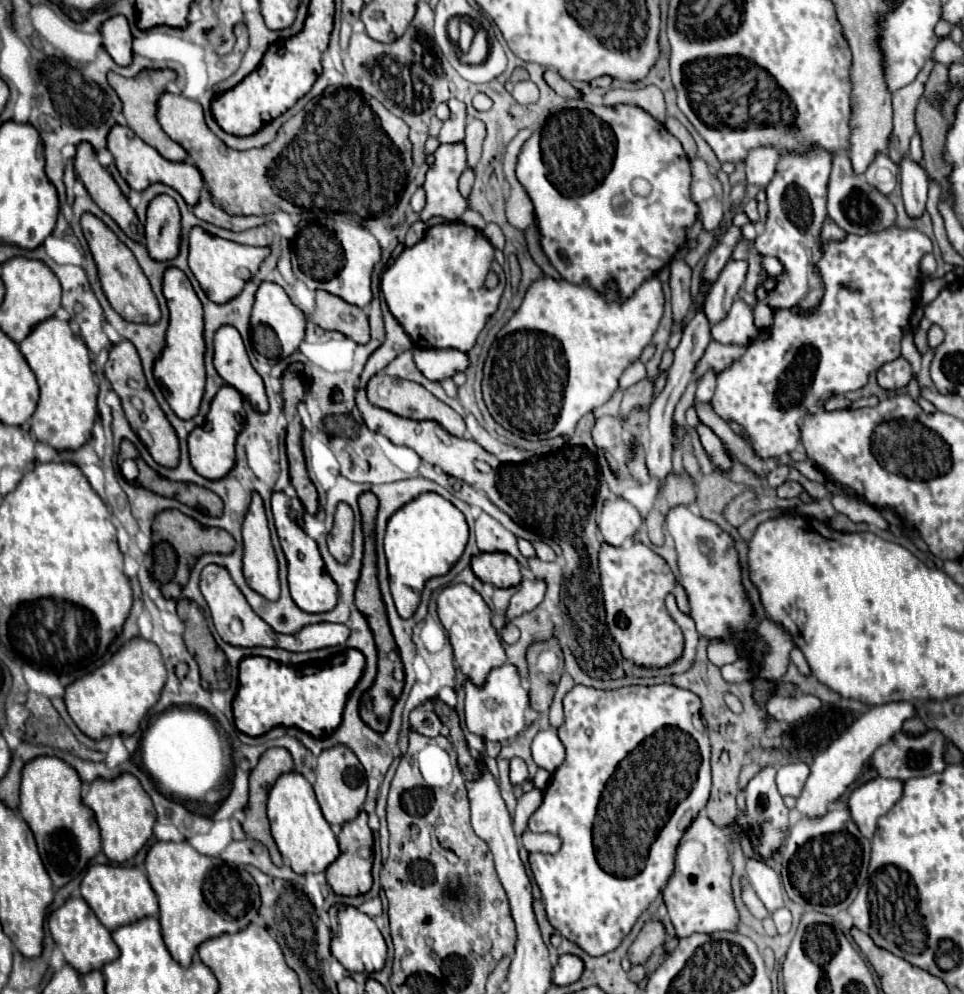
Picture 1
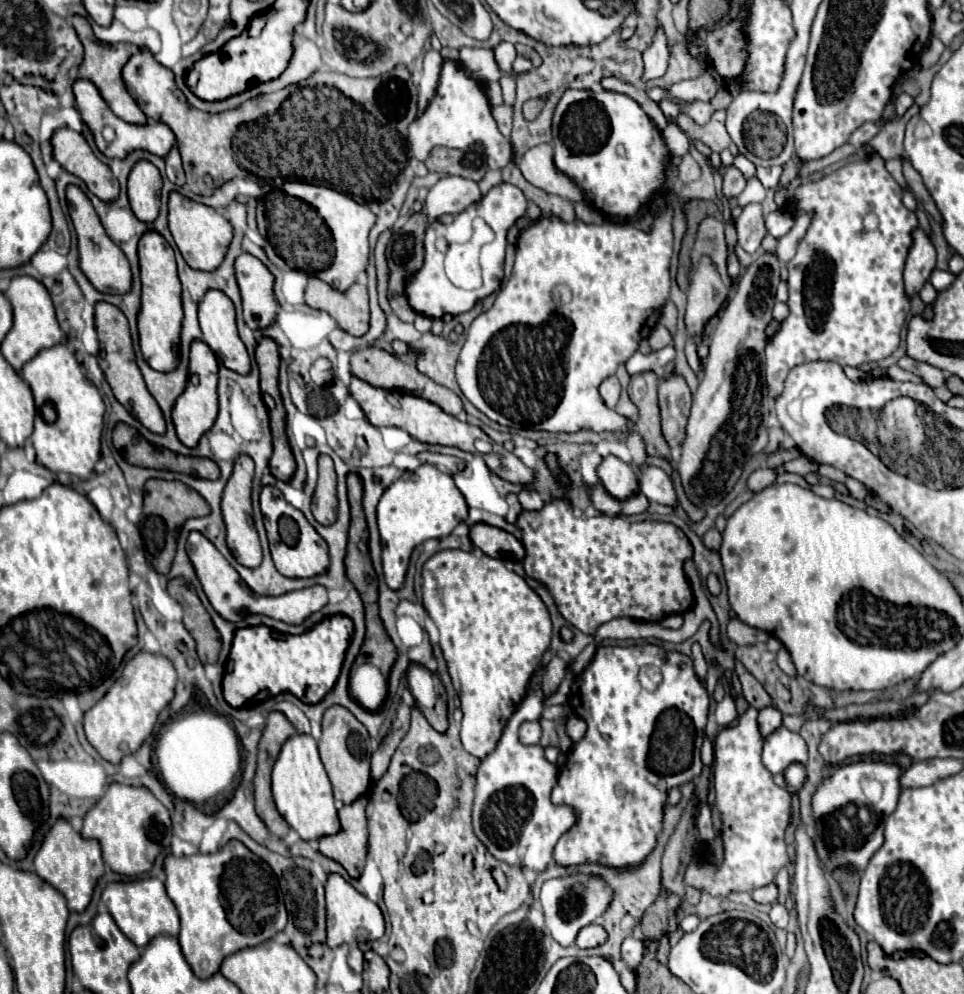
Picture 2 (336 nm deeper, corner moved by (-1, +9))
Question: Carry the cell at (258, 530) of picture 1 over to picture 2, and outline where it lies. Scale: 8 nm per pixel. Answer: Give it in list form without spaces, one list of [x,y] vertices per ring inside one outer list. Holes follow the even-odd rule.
[[[240,456],[234,462],[234,472],[226,484],[224,496],[222,496],[222,514],[224,514],[224,522],[226,522],[226,542],[228,548],[232,550],[234,558],[246,566],[246,568],[258,568],[262,562],[262,550],[260,550],[260,538],[258,532],[254,528],[254,520],[252,520],[252,478],[254,478],[254,462],[250,456]]]

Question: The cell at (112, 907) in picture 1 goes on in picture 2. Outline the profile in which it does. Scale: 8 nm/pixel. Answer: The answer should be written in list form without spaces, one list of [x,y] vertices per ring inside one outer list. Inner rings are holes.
[[[138,878],[130,882],[112,882],[102,892],[102,902],[112,914],[118,928],[138,946],[144,948],[156,934],[172,934],[180,930],[180,922],[176,918],[176,908],[168,894],[164,894],[164,884],[158,878]]]

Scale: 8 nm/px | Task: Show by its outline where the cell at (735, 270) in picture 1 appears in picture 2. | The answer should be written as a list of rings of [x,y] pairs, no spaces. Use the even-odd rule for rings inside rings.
[[[748,204],[736,220],[736,230],[738,230],[738,244],[748,254],[754,254],[760,248],[760,242],[766,234],[762,206],[760,204]]]

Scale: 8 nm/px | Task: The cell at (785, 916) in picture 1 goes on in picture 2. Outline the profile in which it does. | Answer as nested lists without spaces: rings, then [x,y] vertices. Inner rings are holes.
[[[774,902],[774,904],[772,904],[772,910],[770,910],[770,920],[772,920],[772,924],[776,924],[778,928],[786,928],[786,926],[788,926],[788,910],[786,910],[786,906]]]

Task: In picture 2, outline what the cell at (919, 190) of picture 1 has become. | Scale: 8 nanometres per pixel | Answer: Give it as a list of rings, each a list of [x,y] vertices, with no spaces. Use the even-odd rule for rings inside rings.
[[[916,228],[912,232],[912,246],[904,268],[904,286],[908,290],[908,296],[914,296],[922,290],[934,268],[936,268],[936,248],[930,242],[928,234],[922,228]]]

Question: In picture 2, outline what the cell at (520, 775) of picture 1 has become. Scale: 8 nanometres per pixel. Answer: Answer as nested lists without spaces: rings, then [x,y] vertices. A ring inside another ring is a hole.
[[[524,722],[520,726],[520,742],[522,744],[538,744],[540,742],[540,724],[538,722]]]

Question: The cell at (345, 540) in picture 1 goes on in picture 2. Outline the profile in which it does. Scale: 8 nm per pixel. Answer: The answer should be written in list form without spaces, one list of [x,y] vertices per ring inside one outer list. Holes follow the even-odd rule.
[[[320,456],[318,460],[318,486],[312,498],[312,514],[322,526],[336,522],[338,498],[336,498],[336,472],[330,456]]]

